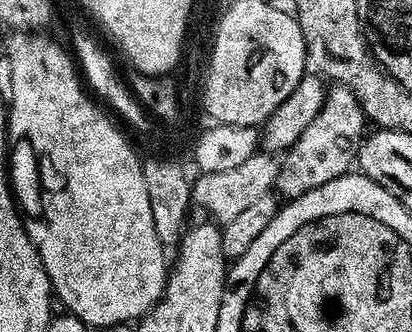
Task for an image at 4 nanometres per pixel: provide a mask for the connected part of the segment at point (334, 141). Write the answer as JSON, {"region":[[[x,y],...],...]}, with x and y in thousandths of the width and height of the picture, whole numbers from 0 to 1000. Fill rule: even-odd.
{"region":[[[818,250],[801,262],[789,268],[782,316],[767,349],[757,355],[757,367],[748,367],[748,380],[738,380],[738,392],[714,434],[692,449],[687,470],[694,473],[682,473],[670,545],[670,578],[677,593],[735,590],[760,566],[774,566],[842,527],[862,491],[883,401],[893,386],[893,364],[879,337],[874,307],[864,307],[864,283],[854,283],[854,271]]]}

